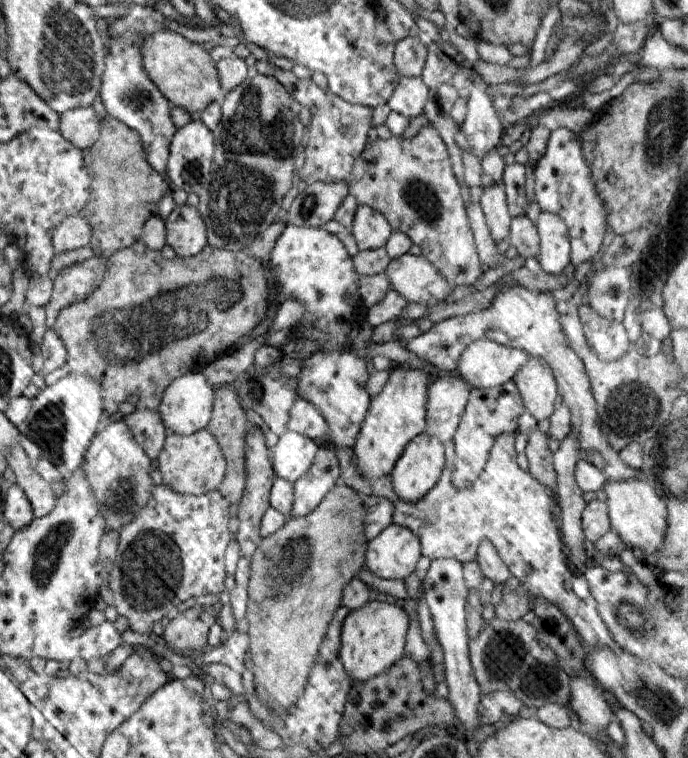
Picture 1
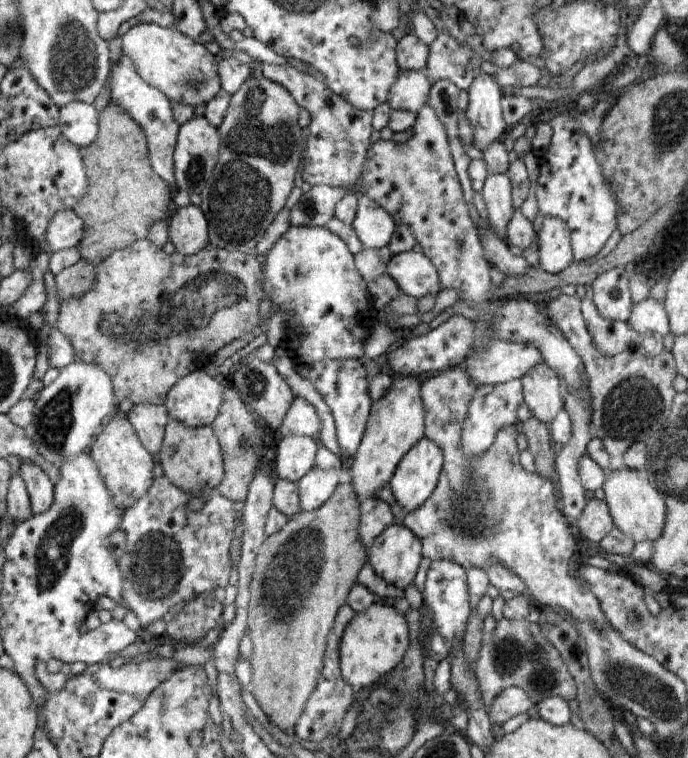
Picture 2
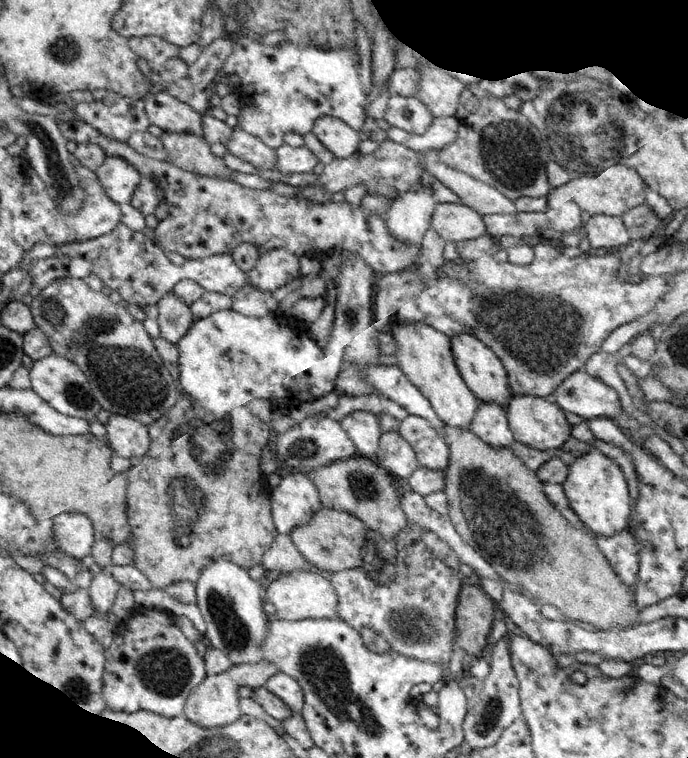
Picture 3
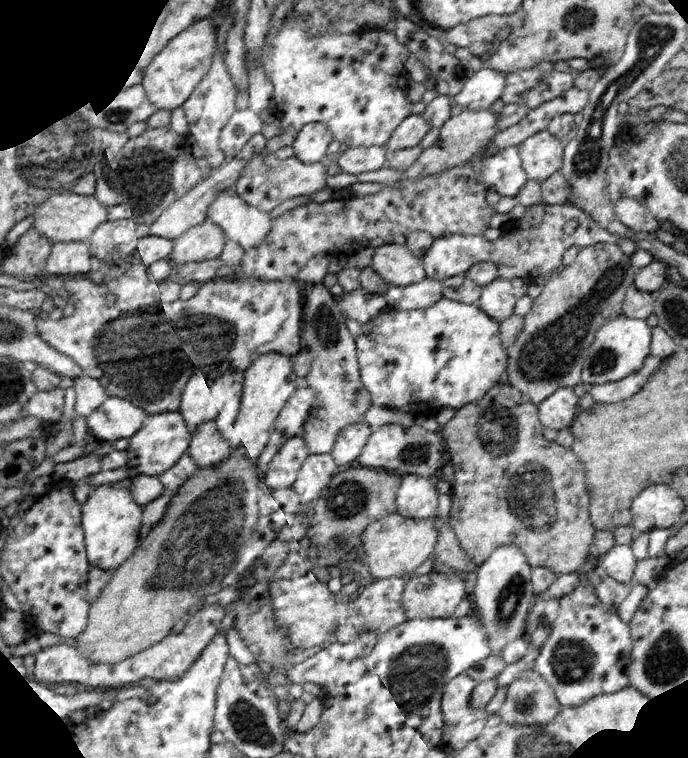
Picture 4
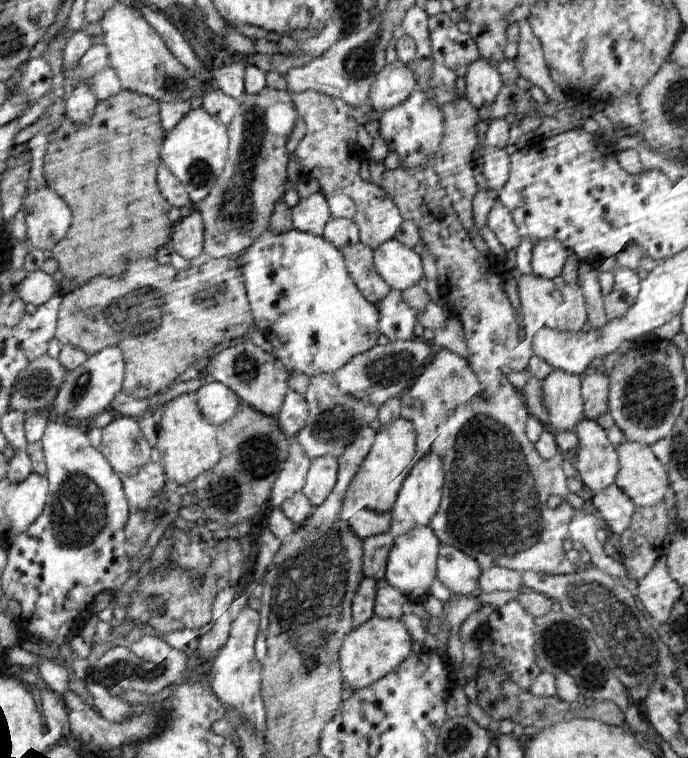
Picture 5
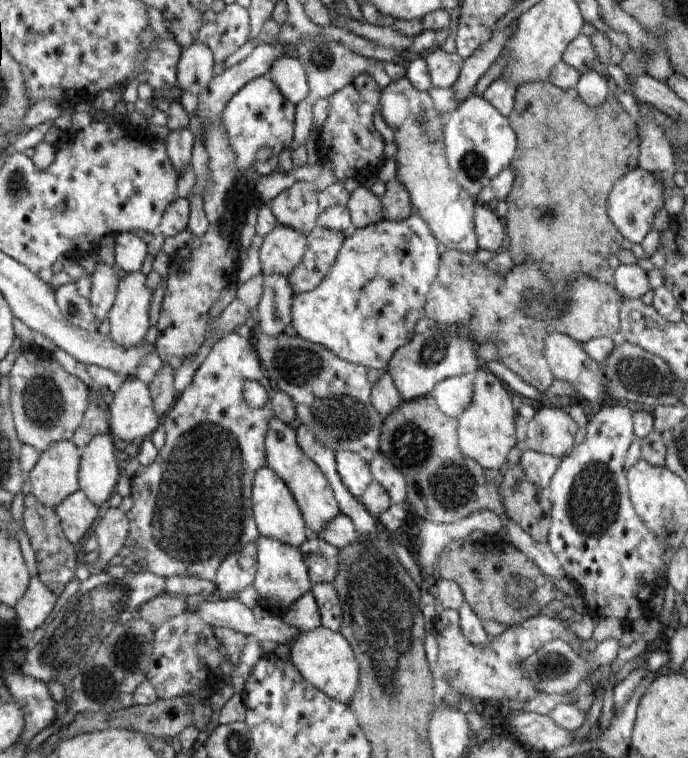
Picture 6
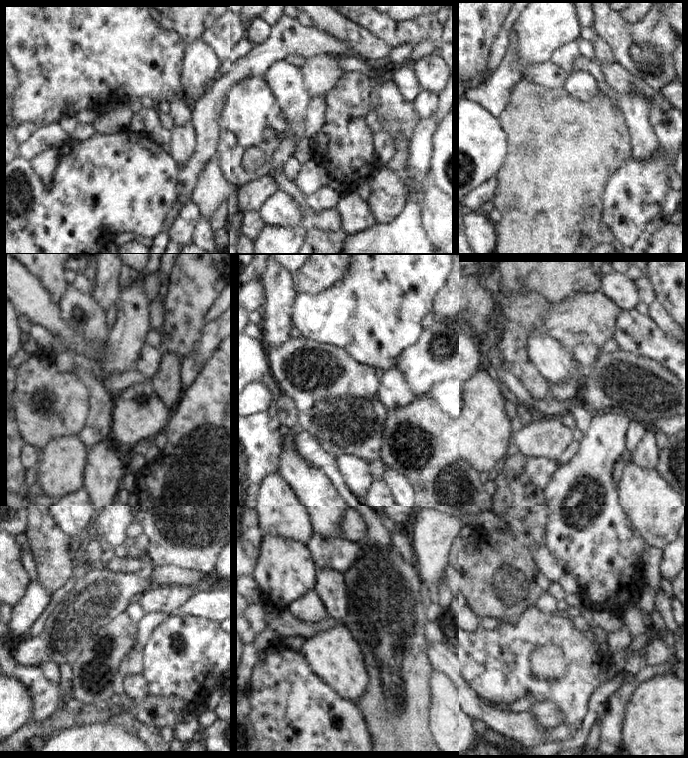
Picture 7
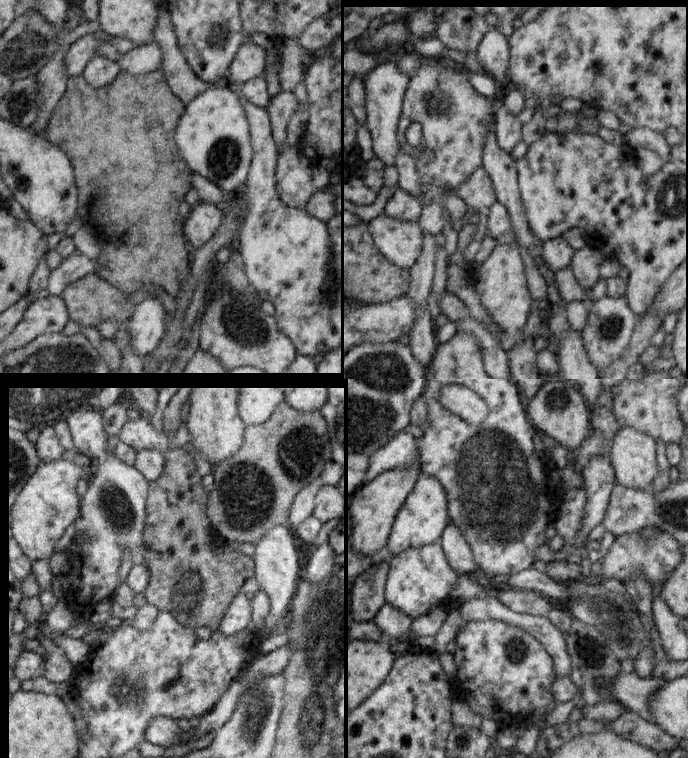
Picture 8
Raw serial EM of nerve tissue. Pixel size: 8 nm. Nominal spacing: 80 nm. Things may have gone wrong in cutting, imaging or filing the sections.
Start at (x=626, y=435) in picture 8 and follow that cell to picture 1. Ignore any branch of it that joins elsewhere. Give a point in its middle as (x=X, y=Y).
(x=638, y=515)

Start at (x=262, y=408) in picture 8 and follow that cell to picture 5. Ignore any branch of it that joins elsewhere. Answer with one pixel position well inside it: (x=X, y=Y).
(x=218, y=404)

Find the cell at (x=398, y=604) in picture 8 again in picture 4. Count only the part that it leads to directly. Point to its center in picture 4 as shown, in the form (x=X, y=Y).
(x=158, y=444)

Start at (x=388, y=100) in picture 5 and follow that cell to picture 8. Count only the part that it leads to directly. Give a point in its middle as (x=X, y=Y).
(x=385, y=85)

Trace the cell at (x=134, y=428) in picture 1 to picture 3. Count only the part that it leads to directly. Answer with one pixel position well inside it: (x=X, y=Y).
(x=283, y=556)

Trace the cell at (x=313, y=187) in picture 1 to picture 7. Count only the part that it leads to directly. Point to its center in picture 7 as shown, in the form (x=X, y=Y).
(x=355, y=215)

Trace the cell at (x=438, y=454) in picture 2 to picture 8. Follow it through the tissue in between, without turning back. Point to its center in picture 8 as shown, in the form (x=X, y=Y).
(x=420, y=521)

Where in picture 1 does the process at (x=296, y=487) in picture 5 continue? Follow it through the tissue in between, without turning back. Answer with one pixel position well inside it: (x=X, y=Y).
(x=293, y=457)

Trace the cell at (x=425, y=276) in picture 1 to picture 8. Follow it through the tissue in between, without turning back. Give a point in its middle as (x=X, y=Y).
(x=400, y=242)

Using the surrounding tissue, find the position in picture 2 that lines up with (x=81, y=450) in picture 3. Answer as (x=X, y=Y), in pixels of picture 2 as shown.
(x=155, y=199)

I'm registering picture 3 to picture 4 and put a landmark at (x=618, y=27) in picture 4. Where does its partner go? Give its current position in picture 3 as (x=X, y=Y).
(x=18, y=62)

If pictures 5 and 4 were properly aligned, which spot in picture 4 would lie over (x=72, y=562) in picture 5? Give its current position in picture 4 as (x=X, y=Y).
(x=371, y=683)

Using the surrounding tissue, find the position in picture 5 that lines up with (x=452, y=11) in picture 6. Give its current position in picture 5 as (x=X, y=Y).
(x=226, y=19)

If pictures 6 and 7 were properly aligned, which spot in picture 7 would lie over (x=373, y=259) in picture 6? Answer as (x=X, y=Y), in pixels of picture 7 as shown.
(x=382, y=261)

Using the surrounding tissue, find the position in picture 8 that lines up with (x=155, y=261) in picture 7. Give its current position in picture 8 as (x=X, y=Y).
(x=535, y=267)

